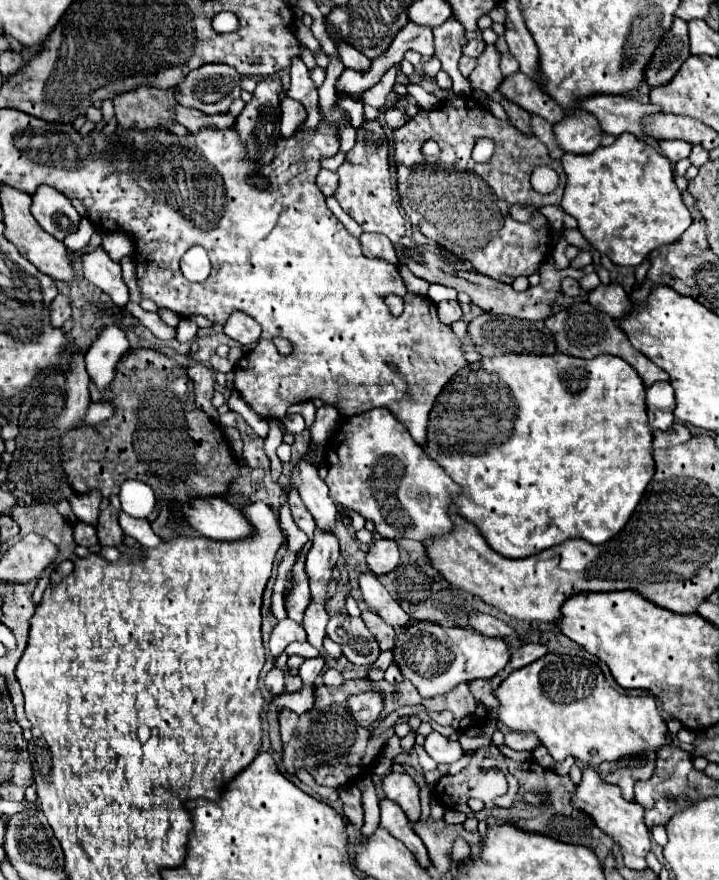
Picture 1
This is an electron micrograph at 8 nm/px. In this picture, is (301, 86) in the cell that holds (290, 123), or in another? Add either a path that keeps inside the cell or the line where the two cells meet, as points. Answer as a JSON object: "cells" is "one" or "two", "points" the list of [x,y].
{"cells":"two","points":[[287,96],[290,97],[290,99],[295,99],[296,101],[299,101],[299,104],[304,105],[304,107],[306,108],[306,121],[298,129]]}

